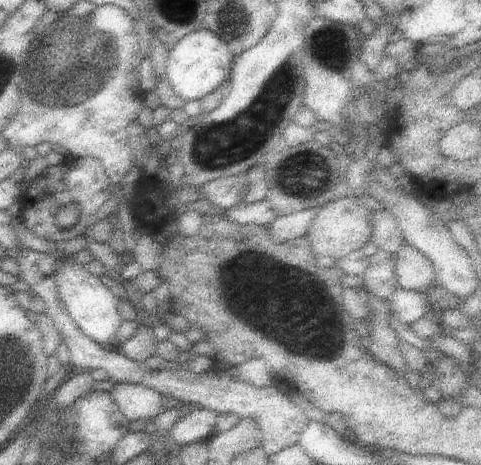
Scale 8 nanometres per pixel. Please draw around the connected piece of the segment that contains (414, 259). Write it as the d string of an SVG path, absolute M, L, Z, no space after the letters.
M407 243L393 254L395 276L399 287L415 292L427 292L436 282L435 270L431 262Z

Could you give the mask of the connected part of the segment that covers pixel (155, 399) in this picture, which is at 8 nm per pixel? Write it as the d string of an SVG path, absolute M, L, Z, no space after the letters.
M117 382L106 392L111 396L117 408L129 422L135 420L152 420L157 418L165 410L163 408L163 396L155 389L143 386L143 384L127 384Z

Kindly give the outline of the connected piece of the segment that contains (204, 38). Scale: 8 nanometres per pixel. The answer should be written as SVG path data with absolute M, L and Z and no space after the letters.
M201 26L183 36L167 54L160 54L158 69L159 76L186 102L200 100L213 92L224 80L229 79L233 62L234 58L225 42L217 34Z

